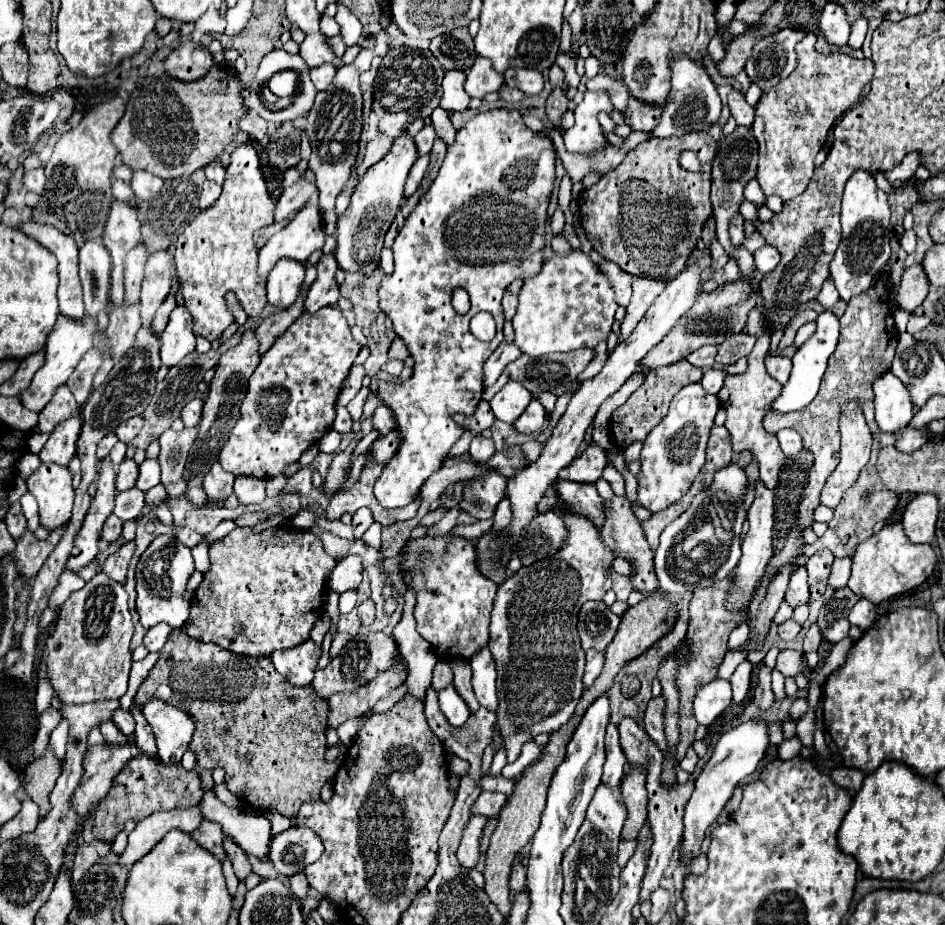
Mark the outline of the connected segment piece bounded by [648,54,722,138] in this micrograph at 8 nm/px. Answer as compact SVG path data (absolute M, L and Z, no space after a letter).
M674 54L670 58L670 70L672 70L670 80L672 90L662 110L660 122L654 130L650 130L648 138L668 138L668 136L682 136L686 132L702 132L708 130L720 118L722 110L720 96L716 92L714 82L698 62L694 62L688 54Z

